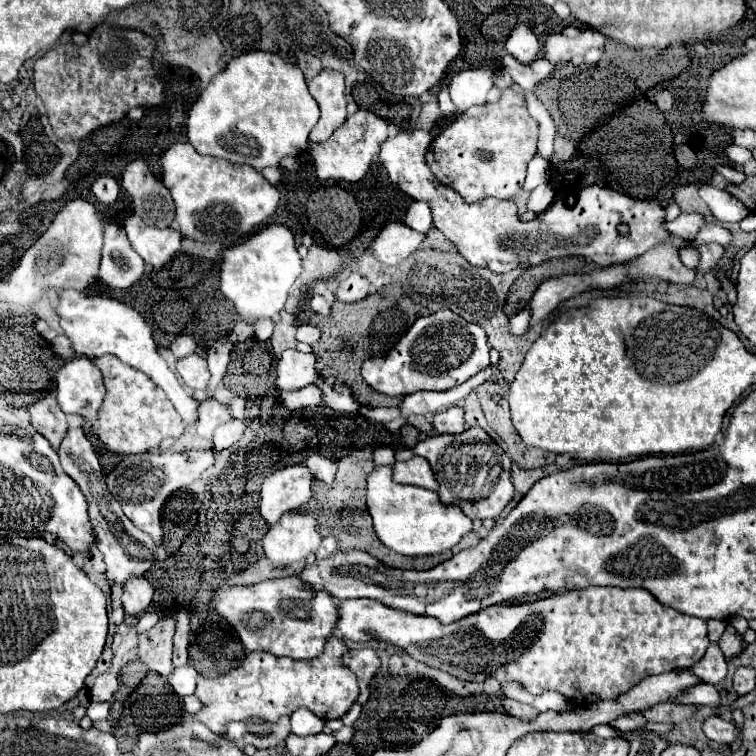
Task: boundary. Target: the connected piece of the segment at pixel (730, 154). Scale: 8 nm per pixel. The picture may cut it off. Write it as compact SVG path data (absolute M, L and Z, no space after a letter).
M738 145L726 147L726 149L724 149L724 155L726 155L732 163L736 163L736 165L744 165L746 161L752 159L752 153L750 153L748 149L744 149L744 147L738 147Z

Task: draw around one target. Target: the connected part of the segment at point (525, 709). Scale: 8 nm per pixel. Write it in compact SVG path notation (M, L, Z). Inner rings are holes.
M508 697L502 699L502 707L506 709L506 713L510 713L514 717L520 717L520 719L526 719L526 721L534 719L538 715L538 711L534 707L528 707L528 705L524 705L520 701L514 701L514 699L508 699Z

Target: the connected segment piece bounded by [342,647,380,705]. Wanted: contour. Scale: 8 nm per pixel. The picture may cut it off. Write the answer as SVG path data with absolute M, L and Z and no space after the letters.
M364 647L364 649L348 651L348 653L342 657L342 661L344 661L344 665L358 677L358 683L360 683L358 703L362 705L362 703L368 699L368 695L370 695L368 685L370 685L372 677L376 675L378 667L380 667L380 659L378 659L378 655L376 655L374 649Z

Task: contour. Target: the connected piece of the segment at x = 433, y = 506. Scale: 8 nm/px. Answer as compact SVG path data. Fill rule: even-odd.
M380 465L366 477L366 505L374 519L374 531L386 547L408 557L438 555L452 549L472 529L472 519L458 507L446 507L434 491L396 483L392 471L392 465Z

